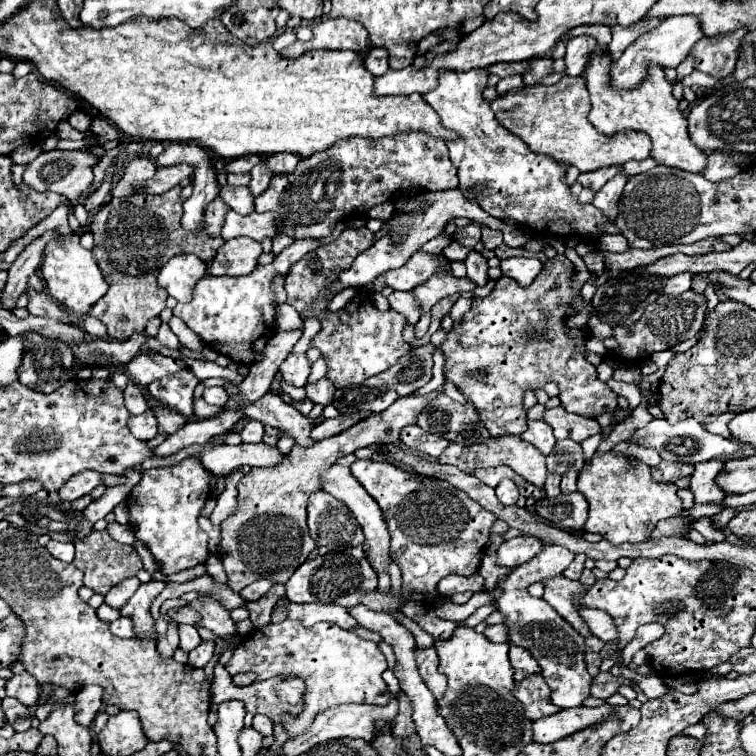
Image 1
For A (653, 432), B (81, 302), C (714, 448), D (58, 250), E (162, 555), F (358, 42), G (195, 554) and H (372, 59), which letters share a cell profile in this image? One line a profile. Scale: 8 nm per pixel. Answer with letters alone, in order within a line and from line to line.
A C
B D
E G
F
H

